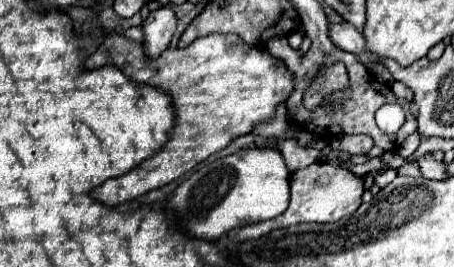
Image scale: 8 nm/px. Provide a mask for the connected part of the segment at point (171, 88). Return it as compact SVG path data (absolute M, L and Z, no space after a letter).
M111 31L103 45L85 61L83 69L99 69L111 63L131 81L167 93L175 107L175 125L165 147L151 155L151 159L145 159L125 175L109 179L91 191L93 199L107 207L133 201L139 195L175 181L209 155L225 149L229 141L251 133L257 123L273 117L279 101L287 101L295 81L285 65L275 67L275 57L265 49L249 47L237 35L201 37L185 49L167 49L157 59L147 59L141 43L133 43L121 33Z

